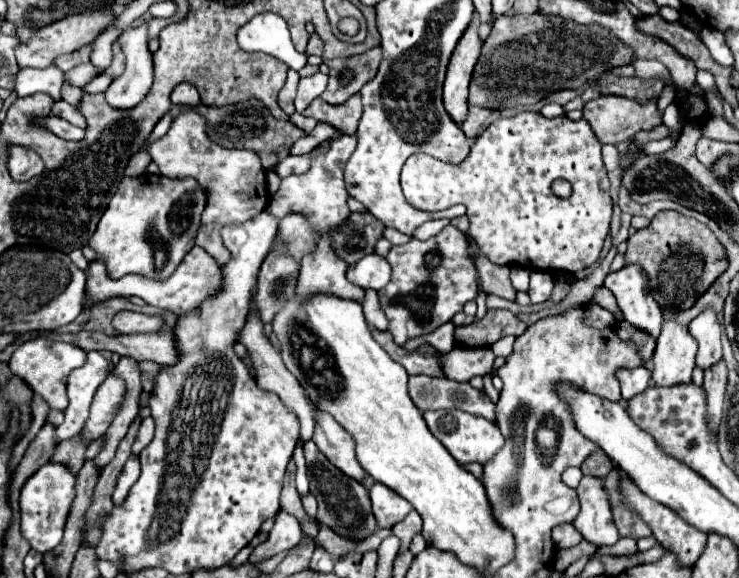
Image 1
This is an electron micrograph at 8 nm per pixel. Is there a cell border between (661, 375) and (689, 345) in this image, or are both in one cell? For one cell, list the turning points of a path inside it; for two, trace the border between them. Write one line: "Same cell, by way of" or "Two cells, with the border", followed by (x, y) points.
Same cell, by way of (664, 366)

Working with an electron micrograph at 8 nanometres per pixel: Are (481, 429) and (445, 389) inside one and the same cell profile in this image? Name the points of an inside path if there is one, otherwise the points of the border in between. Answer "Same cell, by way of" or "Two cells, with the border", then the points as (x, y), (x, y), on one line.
Two cells, with the border (423, 413), (441, 409), (458, 409), (463, 410), (468, 414), (480, 418), (485, 418), (486, 420), (488, 420), (488, 422), (495, 422)

